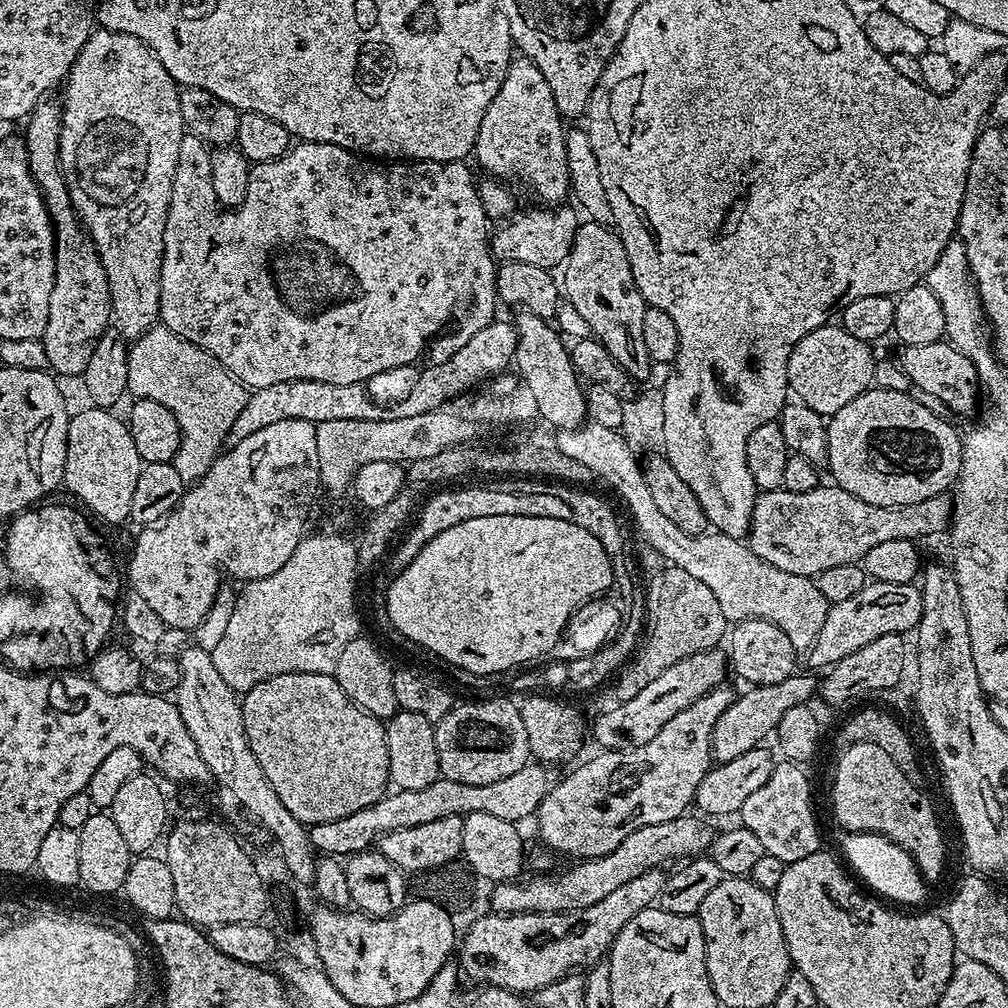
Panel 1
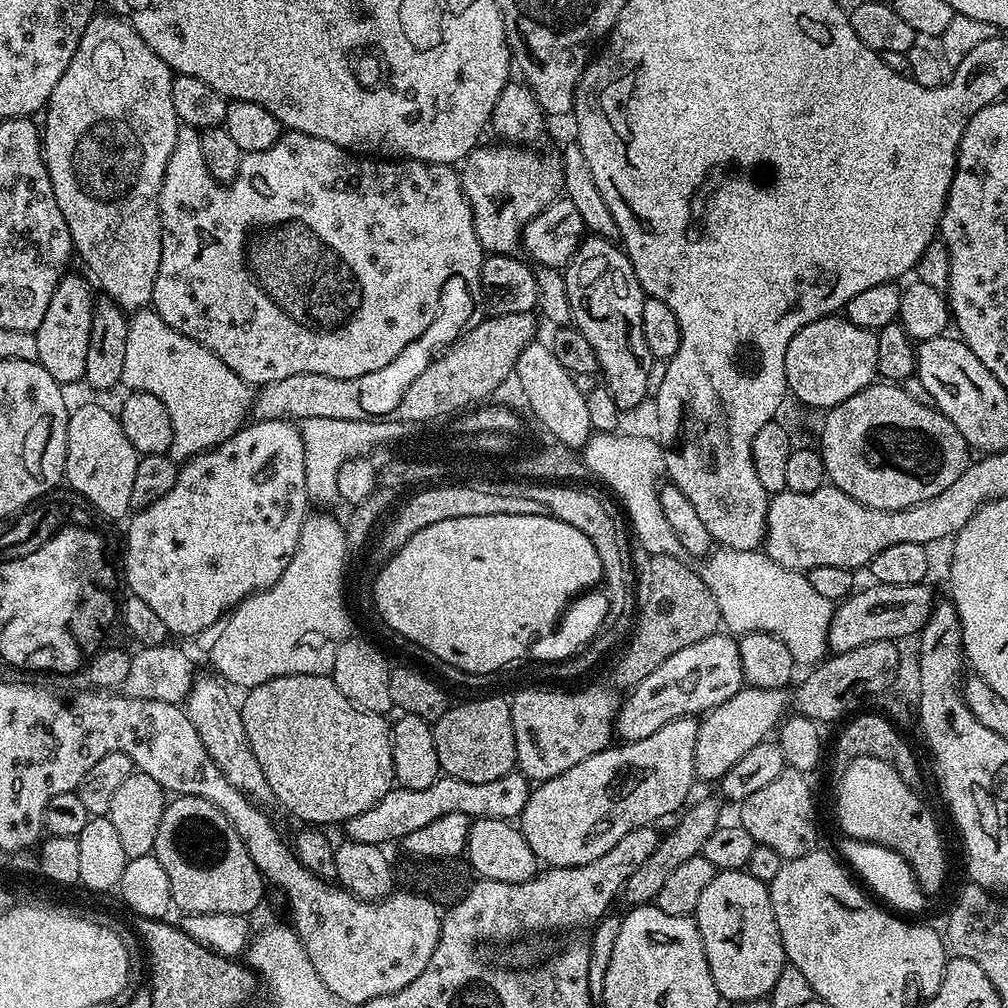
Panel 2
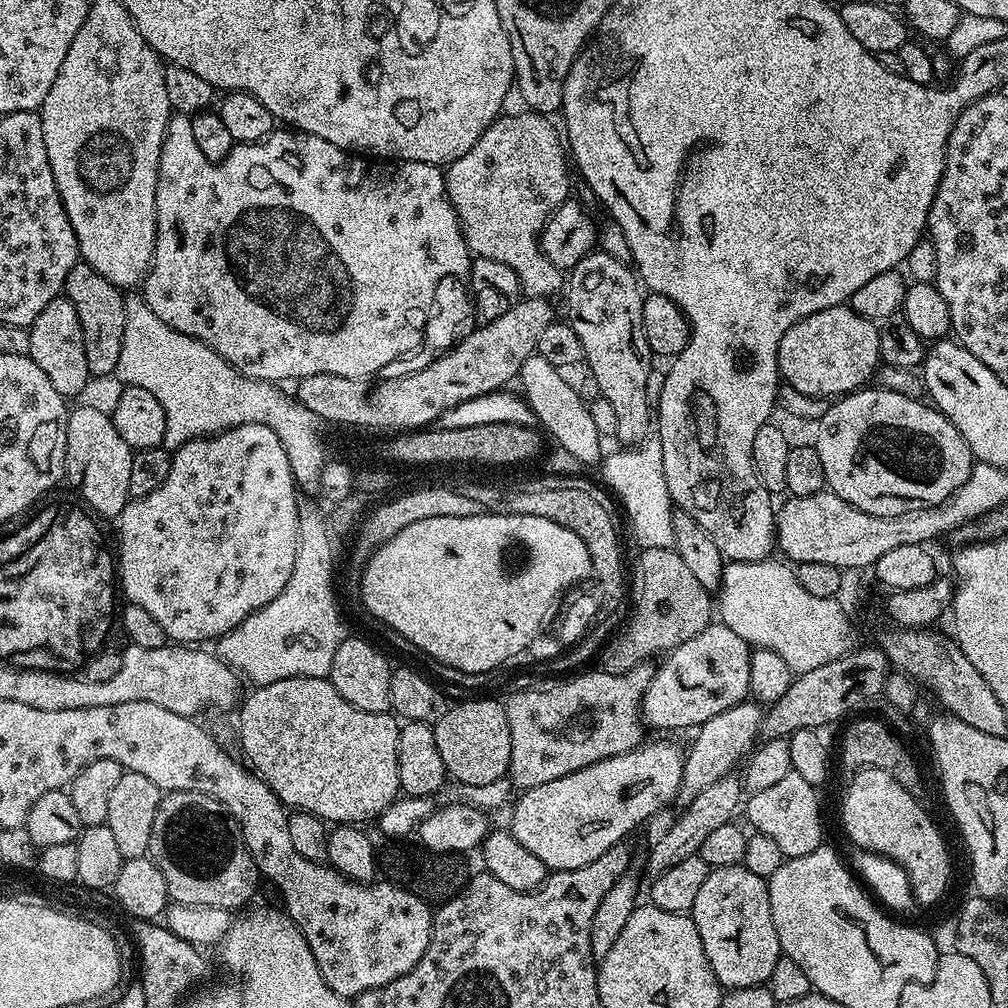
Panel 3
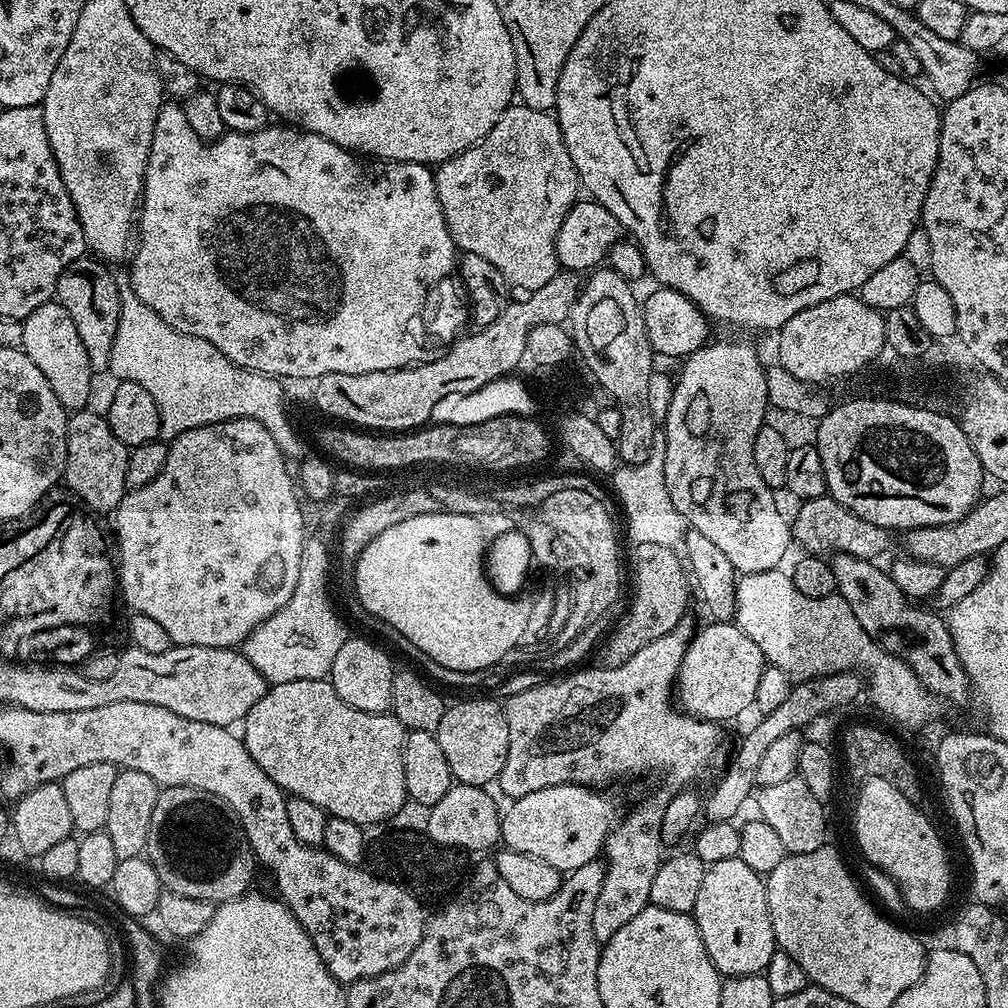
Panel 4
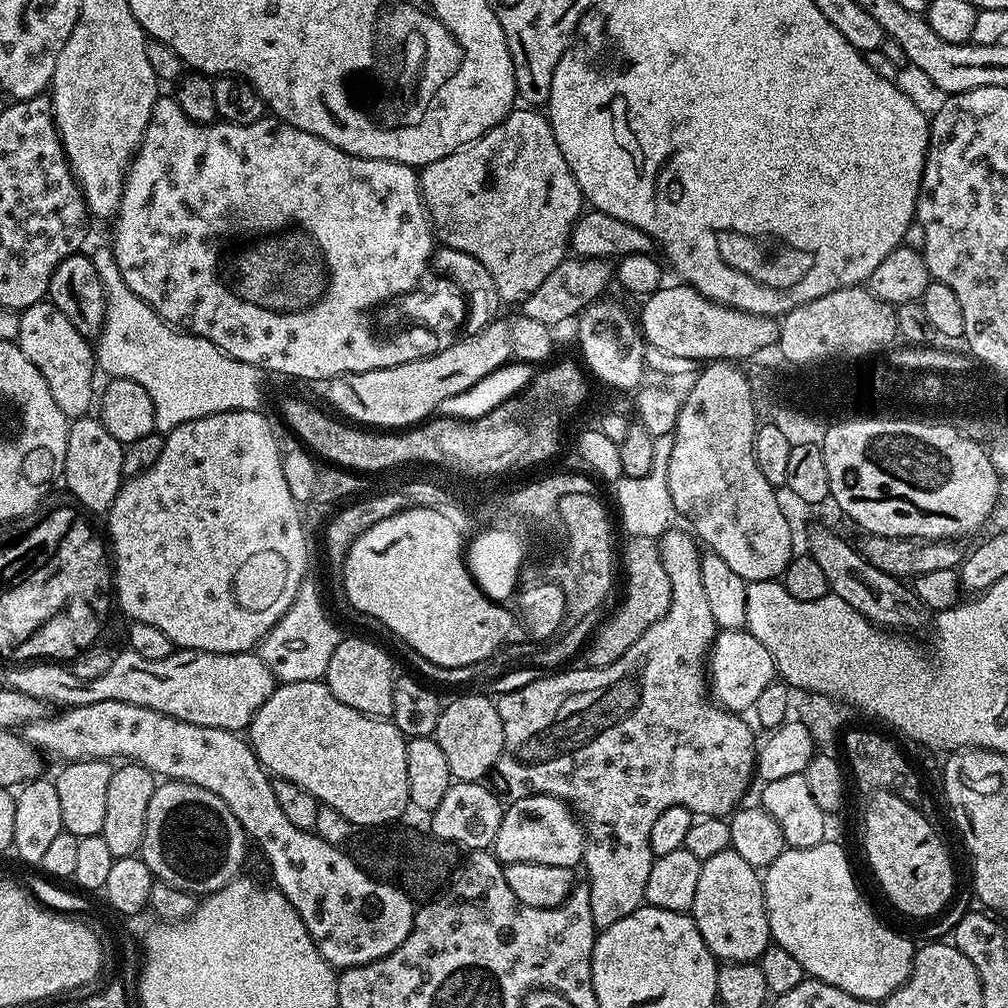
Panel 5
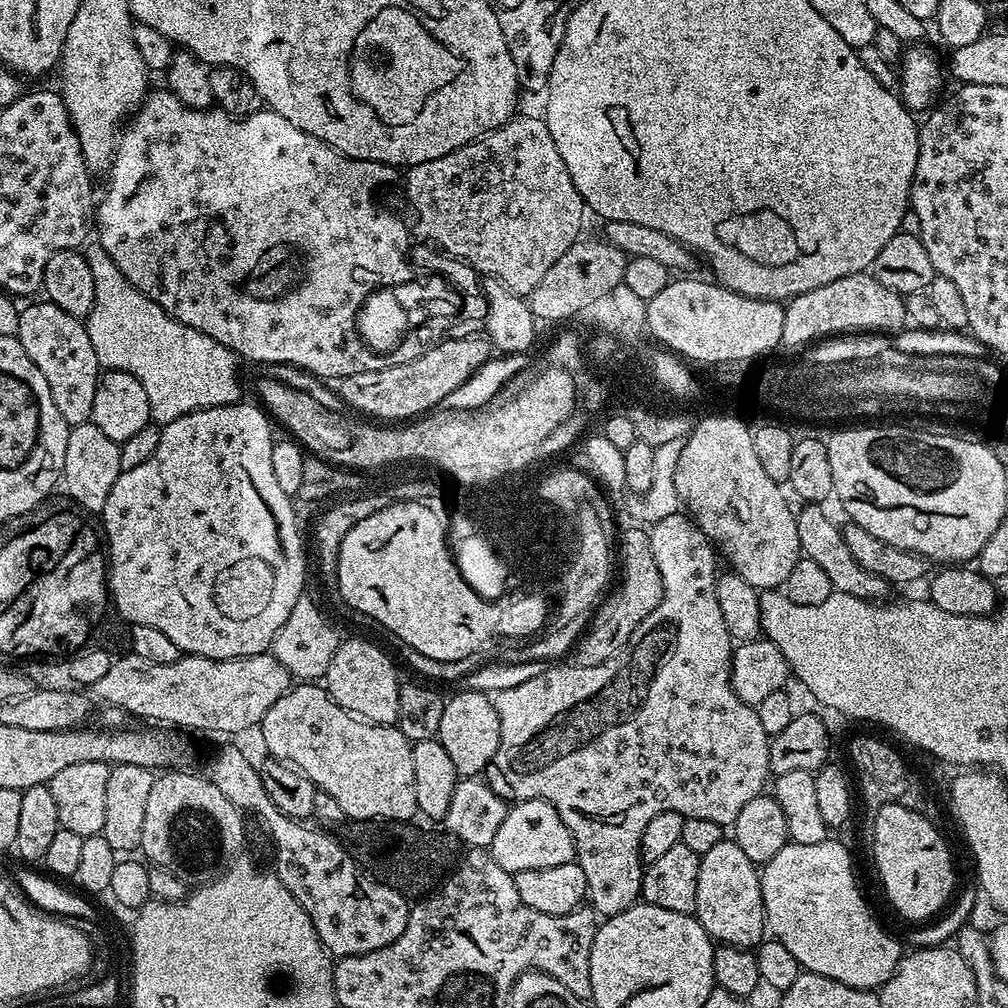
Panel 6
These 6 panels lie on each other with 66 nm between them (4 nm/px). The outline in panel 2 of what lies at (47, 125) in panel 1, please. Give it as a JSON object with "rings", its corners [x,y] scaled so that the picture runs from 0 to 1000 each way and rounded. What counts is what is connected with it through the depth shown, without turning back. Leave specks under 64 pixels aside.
{"rings":[[[64,272],[54,288],[54,296],[50,296],[50,304],[46,304],[46,315],[42,315],[42,323],[38,323],[36,338],[38,339],[38,359],[62,383],[68,383],[76,377],[82,378],[85,367],[85,347],[89,343],[89,327],[91,326],[92,283],[79,274]]]}

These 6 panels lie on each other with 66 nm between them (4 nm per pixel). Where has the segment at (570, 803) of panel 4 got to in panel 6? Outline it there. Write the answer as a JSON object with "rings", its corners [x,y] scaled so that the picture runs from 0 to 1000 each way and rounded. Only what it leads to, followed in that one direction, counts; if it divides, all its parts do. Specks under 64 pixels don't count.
{"rings":[[[541,794],[509,797],[502,812],[498,812],[498,819],[494,819],[494,827],[490,827],[486,844],[490,855],[509,867],[518,863],[546,863],[546,859],[565,857],[571,851],[571,840],[565,823],[562,823],[562,815],[554,812],[554,804]]]}

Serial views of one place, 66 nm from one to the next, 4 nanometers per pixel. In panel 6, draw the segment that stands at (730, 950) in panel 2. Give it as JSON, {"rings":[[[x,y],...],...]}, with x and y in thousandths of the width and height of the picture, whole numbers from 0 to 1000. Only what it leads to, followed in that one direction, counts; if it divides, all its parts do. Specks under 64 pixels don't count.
{"rings":[[[720,831],[694,850],[692,859],[692,891],[690,914],[700,923],[707,934],[730,940],[749,941],[760,929],[756,879],[751,858],[736,847],[729,833]]]}

